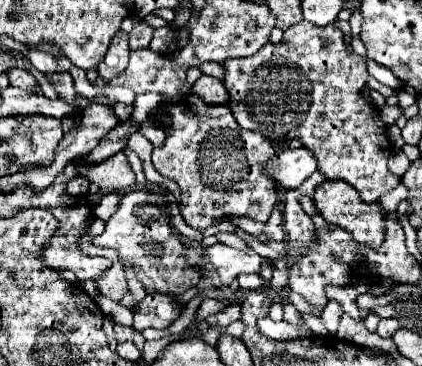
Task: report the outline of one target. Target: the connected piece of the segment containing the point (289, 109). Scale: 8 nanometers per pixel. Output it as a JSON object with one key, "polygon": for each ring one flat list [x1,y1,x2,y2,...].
{"polygon":[[302,20,294,28,288,28,278,44,268,42,250,58,226,60,224,68,224,84,230,92,228,106,240,128,260,132,274,144,274,148,278,148,278,144,282,142,298,138,304,148,314,152,318,170,326,178,352,184,366,204,376,202,378,196,400,184,400,178,394,176,386,166,390,156,386,124,380,120,378,108,374,108,360,96,360,90,366,86,368,78,366,62,362,56,346,54,344,34,338,26,328,24,322,28,312,28,312,24,306,24,306,20]]}

